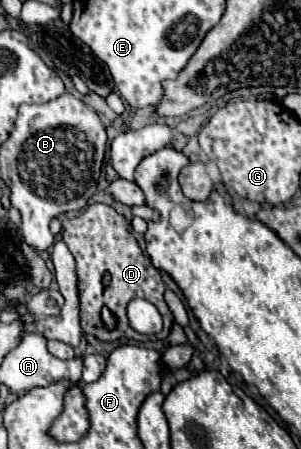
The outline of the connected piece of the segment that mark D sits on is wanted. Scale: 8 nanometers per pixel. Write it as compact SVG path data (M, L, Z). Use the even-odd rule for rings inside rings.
M92 203L82 213L62 221L62 241L68 245L70 253L76 261L78 275L78 293L80 293L80 323L82 329L100 341L118 341L118 339L134 339L138 341L138 333L130 327L126 307L132 299L142 297L152 301L164 319L164 329L158 333L158 339L166 339L172 327L172 313L164 303L164 281L160 273L152 267L150 259L142 253L138 241L126 227L126 219L118 215L110 205ZM104 273L110 275L110 283L104 285ZM106 287L106 301L104 301ZM100 307L110 307L118 315L118 327L114 331L106 331L100 321Z

